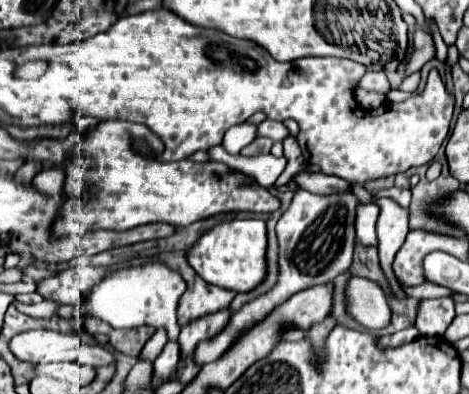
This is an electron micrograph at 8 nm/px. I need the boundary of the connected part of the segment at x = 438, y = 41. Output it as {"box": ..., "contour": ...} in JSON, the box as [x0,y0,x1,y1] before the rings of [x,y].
{"box":[430,22,448,62],"contour":[[[432,22],[430,23],[430,29],[433,36],[433,40],[435,42],[436,47],[436,57],[444,62],[447,59],[448,54],[448,46],[444,43],[439,31],[437,25]]]}

